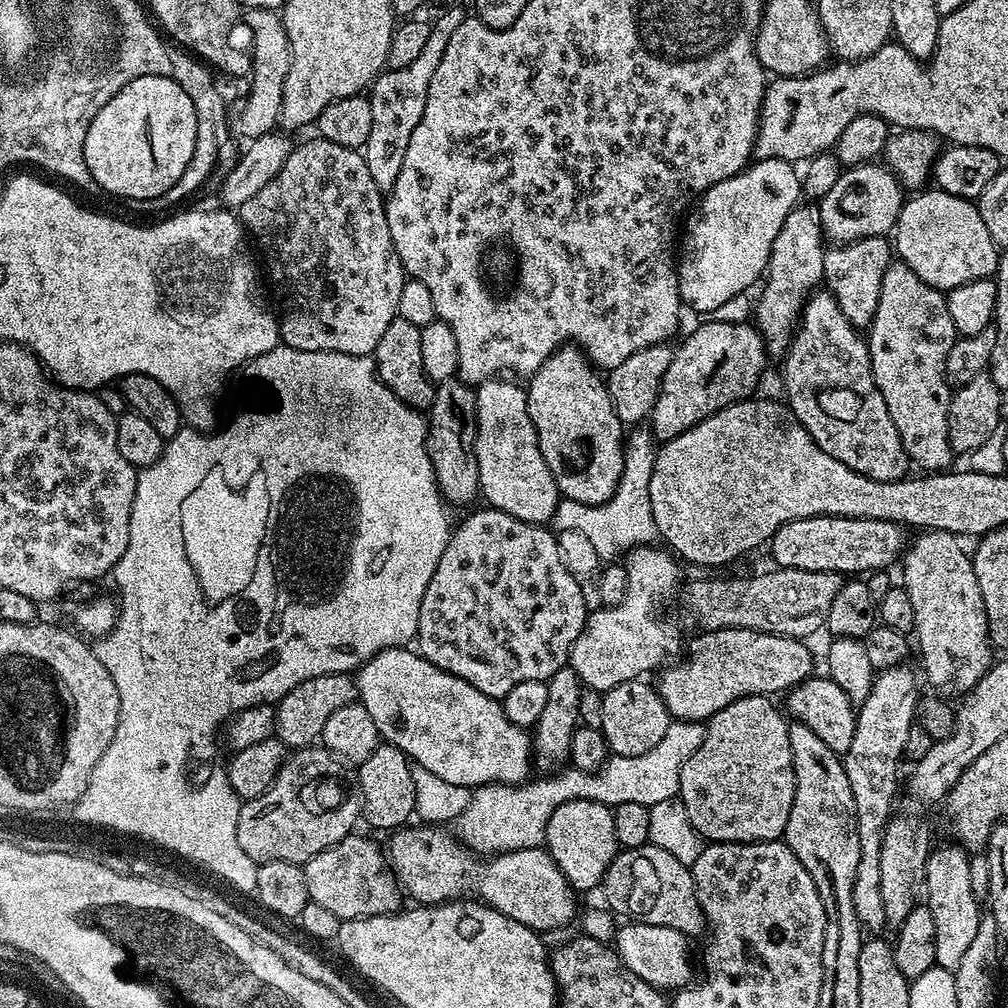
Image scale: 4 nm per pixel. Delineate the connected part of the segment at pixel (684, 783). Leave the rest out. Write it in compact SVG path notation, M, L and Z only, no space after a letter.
M743 696L730 706L718 710L706 722L702 746L686 758L686 766L682 766L682 778L680 779L680 794L678 799L686 806L686 814L690 814L690 822L694 830L708 842L721 844L754 844L758 840L779 840L786 830L786 818L790 818L790 806L794 802L794 762L790 754L790 734L788 733L789 721L785 715L772 705L773 701L766 696Z

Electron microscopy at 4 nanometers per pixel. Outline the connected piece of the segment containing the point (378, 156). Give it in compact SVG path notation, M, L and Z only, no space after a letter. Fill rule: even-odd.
M450 8L437 20L433 19L430 38L426 47L418 53L418 58L414 58L410 66L388 68L370 85L374 126L370 126L370 138L366 138L362 151L370 175L374 177L374 186L378 186L385 194L391 192L394 182L398 182L402 158L406 158L406 146L410 146L410 134L414 134L414 126L422 122L422 114L426 110L426 94L430 94L430 78L434 78L434 70L438 70L438 62L442 62L442 54L446 54L450 34L454 34L454 30L458 30L465 19L466 12L460 8Z

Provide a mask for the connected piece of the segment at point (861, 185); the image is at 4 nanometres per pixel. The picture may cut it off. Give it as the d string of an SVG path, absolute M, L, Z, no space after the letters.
M869 162L853 168L844 168L840 173L838 182L834 182L834 186L830 186L830 190L826 190L824 197L818 201L822 236L825 241L835 242L837 245L849 244L851 240L861 240L867 236L887 237L895 229L896 219L902 210L905 199L905 189L896 179L891 168L883 163Z

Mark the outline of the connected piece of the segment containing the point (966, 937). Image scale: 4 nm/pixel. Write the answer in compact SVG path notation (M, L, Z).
M952 844L945 848L936 846L929 851L922 888L928 891L926 903L930 914L934 914L936 966L955 970L978 931L982 904L972 889L974 877L968 865L969 853L963 847Z

